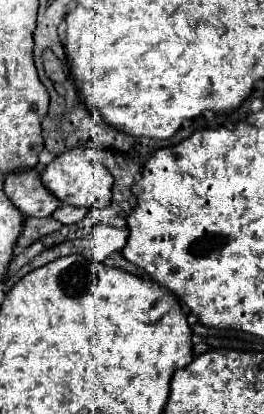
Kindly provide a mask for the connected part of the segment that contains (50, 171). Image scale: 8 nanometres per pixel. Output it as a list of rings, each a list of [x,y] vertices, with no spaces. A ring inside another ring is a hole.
[[[71,149],[57,155],[55,161],[41,171],[41,181],[65,205],[93,209],[93,207],[107,207],[111,203],[113,175],[105,165],[101,165],[91,157],[91,149]]]

